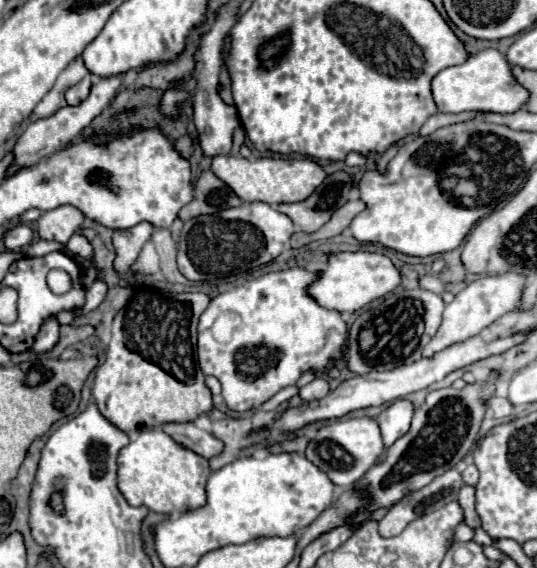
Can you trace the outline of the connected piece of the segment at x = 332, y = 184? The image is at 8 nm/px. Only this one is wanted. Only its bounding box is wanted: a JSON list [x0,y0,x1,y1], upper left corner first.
[278,172,352,232]

